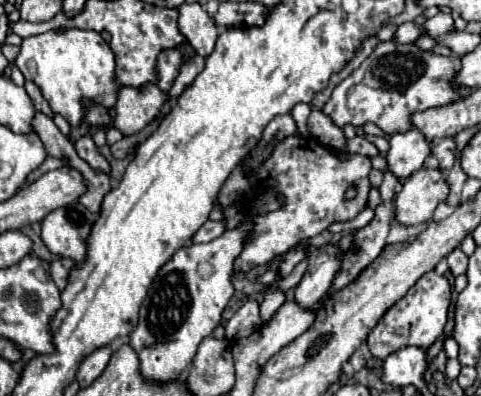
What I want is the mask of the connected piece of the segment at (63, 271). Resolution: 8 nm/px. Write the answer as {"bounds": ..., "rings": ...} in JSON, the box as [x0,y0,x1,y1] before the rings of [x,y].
{"bounds":[50,258,76,290],"rings":[[[60,258],[60,260],[50,264],[50,274],[52,274],[52,280],[56,282],[58,290],[66,288],[66,284],[70,280],[70,272],[72,272],[74,266],[76,266],[76,262],[74,260],[66,260],[66,258]]]}

